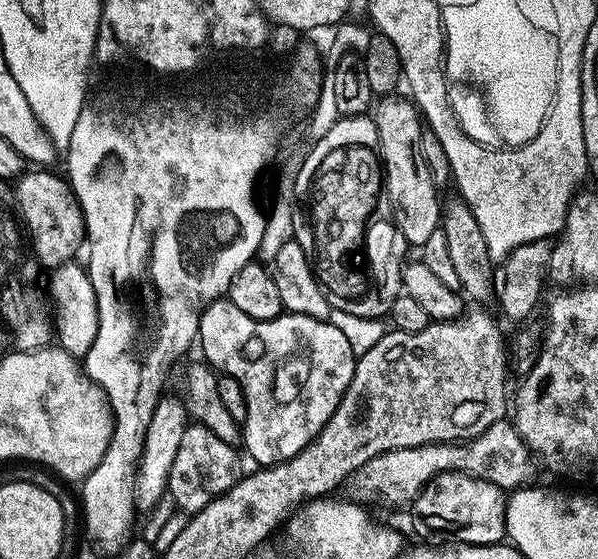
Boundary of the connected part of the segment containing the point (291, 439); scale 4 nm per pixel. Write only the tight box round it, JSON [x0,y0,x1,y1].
[198,299,358,467]

